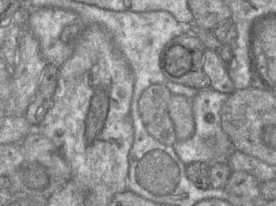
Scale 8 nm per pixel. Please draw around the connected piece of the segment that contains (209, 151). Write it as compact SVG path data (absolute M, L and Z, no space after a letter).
M205 88L199 89L197 95L191 99L195 122L194 135L187 140L176 140L172 145L185 165L195 162L202 162L207 165L215 162L227 162L229 156L235 150L230 138L221 127L221 108L229 95L211 88Z

